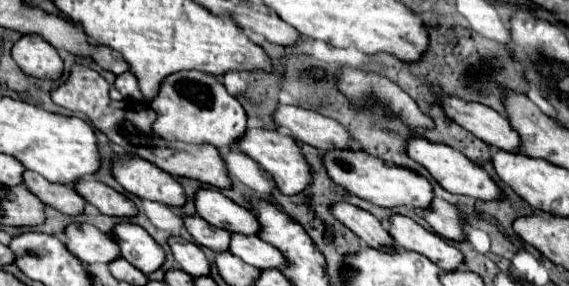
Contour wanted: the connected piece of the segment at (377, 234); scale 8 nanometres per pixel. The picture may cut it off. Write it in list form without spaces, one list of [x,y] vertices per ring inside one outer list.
[[[335,203],[331,207],[331,213],[345,225],[349,227],[359,239],[363,239],[369,247],[373,249],[383,249],[391,247],[391,235],[385,231],[379,219],[375,219],[371,213],[353,207],[351,203]]]

